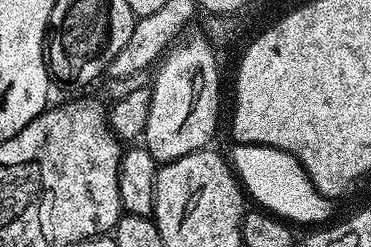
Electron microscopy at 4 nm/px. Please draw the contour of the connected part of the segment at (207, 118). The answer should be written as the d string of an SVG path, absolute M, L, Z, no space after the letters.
M201 36L174 43L160 57L152 73L151 106L143 133L143 146L158 162L178 160L197 152L206 147L217 132L217 115L221 112L221 76L213 57L214 45Z

